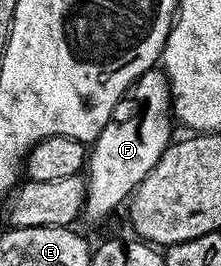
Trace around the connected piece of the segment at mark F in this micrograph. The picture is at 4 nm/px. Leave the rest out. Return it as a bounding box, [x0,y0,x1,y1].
[83,70,171,223]

